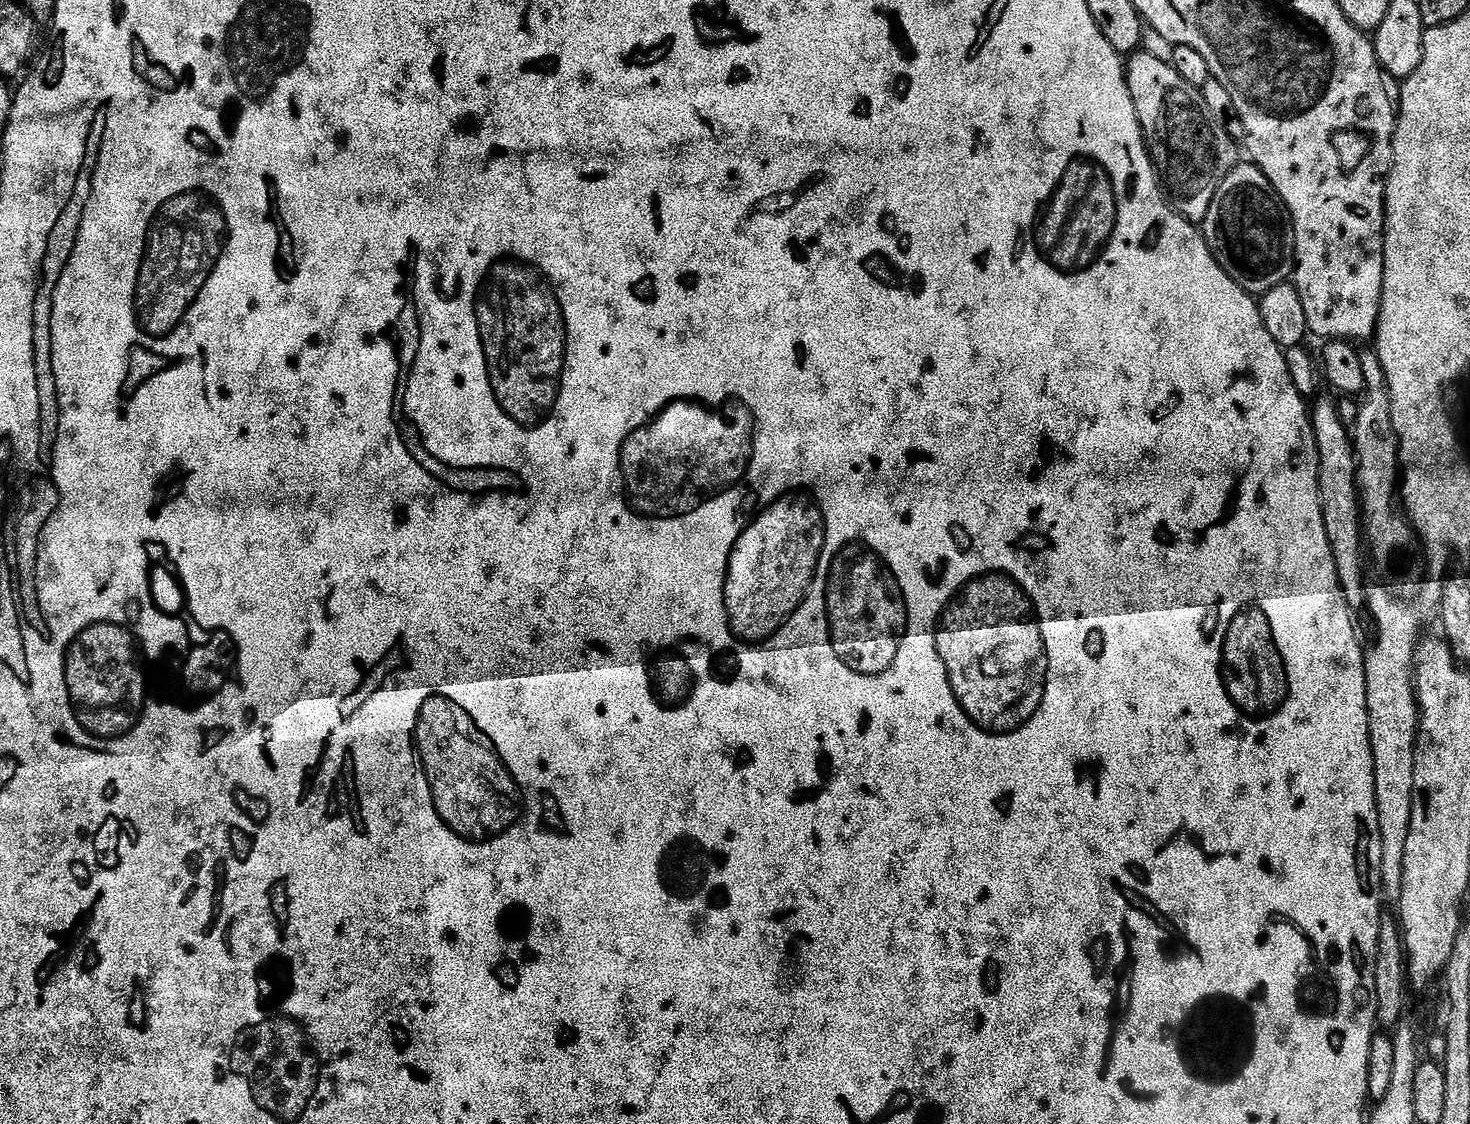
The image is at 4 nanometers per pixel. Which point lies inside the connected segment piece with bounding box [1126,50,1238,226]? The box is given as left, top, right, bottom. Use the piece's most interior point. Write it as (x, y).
(1193, 155)

